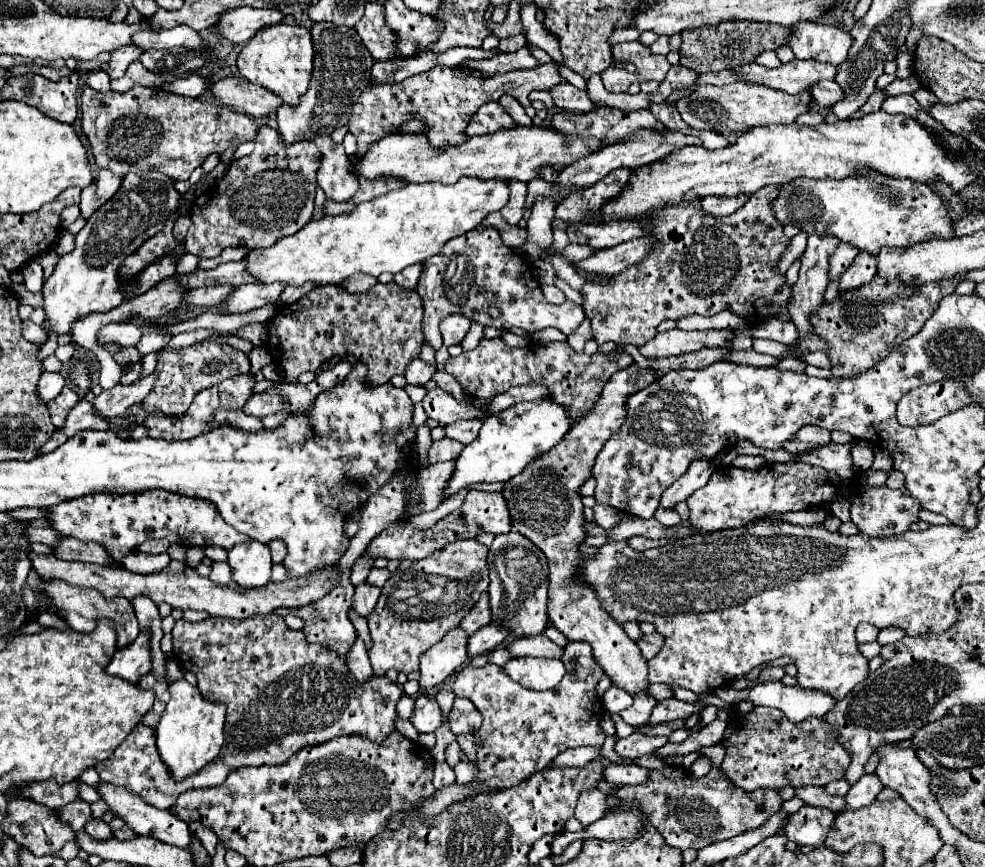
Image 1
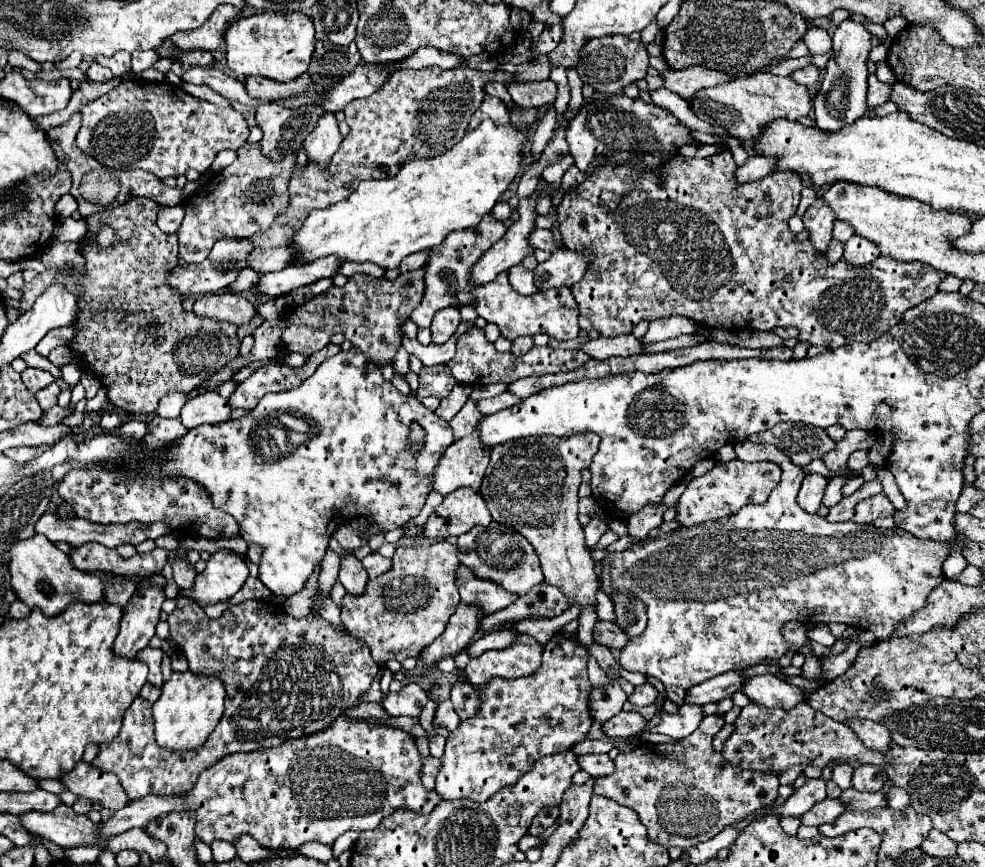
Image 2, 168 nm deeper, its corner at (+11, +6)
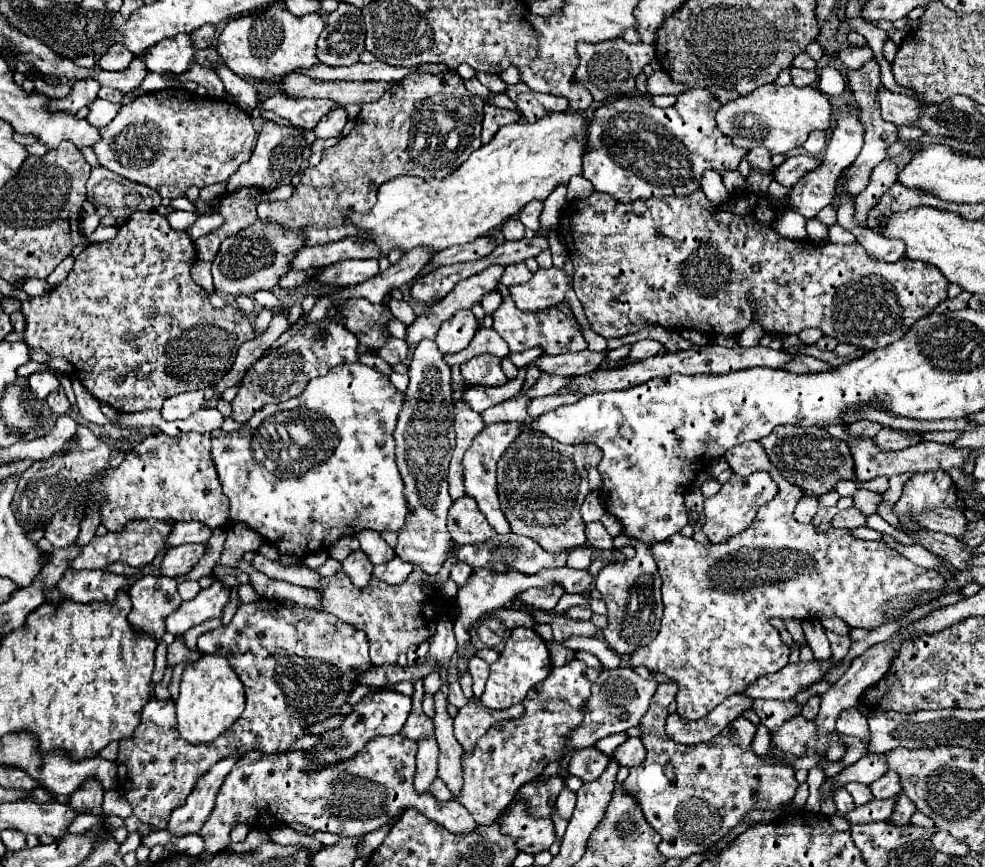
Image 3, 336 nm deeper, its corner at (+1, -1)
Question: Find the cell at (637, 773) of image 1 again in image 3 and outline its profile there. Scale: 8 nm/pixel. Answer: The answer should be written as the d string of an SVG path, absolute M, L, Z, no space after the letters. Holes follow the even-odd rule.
M585 748L585 750L579 750L571 762L569 762L569 772L577 778L581 778L583 782L593 782L597 780L607 764L609 764L609 756L605 756L603 752L599 752L597 748Z

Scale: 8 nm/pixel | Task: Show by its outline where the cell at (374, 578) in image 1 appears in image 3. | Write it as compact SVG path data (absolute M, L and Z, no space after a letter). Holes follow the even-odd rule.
M395 556L393 560L375 566L373 576L379 578L379 580L383 580L383 582L387 582L387 584L403 584L407 580L407 576L409 576L411 570L413 570L413 564L407 564L405 560L401 560L401 558Z

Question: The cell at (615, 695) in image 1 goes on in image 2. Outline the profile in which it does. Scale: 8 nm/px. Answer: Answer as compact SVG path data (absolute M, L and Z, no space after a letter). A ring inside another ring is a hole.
M589 657L589 663L587 663L587 671L589 671L589 681L593 683L593 685L605 685L607 683L607 675L605 675L605 671L597 665L597 661L595 661L595 657Z

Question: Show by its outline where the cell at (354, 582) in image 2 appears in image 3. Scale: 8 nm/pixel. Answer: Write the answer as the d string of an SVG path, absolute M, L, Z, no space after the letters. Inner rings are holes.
M355 550L343 560L343 572L351 578L351 582L357 588L365 588L371 580L373 564L369 562L369 558L361 550Z

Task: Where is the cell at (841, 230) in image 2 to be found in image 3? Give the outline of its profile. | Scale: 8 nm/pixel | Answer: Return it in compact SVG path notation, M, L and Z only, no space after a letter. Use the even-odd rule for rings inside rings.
M883 160L873 168L873 176L867 184L867 188L855 198L853 206L853 218L859 228L867 228L867 212L881 200L885 190L895 184L897 178L897 164L889 164Z

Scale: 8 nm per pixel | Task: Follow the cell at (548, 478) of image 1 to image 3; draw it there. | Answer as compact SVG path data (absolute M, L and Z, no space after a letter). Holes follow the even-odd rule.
M521 432L497 464L501 510L515 534L529 536L549 554L571 552L587 542L579 508L589 494L587 468L597 466L603 454L595 444L561 444L539 432Z

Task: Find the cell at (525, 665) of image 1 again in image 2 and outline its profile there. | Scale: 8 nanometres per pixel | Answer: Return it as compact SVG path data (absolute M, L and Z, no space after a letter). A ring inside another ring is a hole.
M523 633L517 635L515 643L505 649L485 651L481 657L475 657L465 667L465 677L471 685L479 687L489 683L495 677L515 679L527 677L539 669L543 655L543 645L535 637Z

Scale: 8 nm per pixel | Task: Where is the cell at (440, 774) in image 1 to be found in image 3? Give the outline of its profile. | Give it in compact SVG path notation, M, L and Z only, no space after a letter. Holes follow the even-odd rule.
M435 778L435 780L433 780L433 784L429 786L429 794L435 796L437 800L451 800L451 798L453 798L453 794L449 792L447 784L445 784L441 778Z

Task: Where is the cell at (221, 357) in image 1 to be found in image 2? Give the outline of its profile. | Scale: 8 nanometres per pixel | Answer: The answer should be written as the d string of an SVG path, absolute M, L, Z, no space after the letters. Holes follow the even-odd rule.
M135 197L119 207L93 213L87 219L89 233L83 247L85 273L81 277L71 277L69 265L65 267L65 273L59 273L51 267L45 273L37 275L31 283L23 285L21 289L23 297L19 305L19 313L25 313L27 309L31 309L35 299L55 281L59 281L65 289L71 289L77 295L77 317L73 321L75 337L71 339L69 349L83 359L79 369L91 373L101 381L103 387L107 387L107 397L113 405L135 415L155 413L157 401L167 391L177 389L189 393L201 381L211 377L211 373L217 373L223 365L227 365L239 355L239 339L235 325L225 321L215 321L209 317L199 317L195 313L185 311L181 307L181 293L167 285L165 281L167 273L171 273L171 269L177 267L179 245L177 245L177 235L163 233L155 225L157 209L159 205L155 201L145 197ZM103 225L115 229L115 247L99 249L95 245L95 233Z

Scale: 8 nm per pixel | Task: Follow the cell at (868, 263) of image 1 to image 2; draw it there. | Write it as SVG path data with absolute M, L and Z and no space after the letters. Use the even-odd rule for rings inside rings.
M853 235L851 241L845 243L843 259L845 259L849 265L867 265L867 263L871 263L873 259L877 259L879 255L881 255L881 251L879 251L877 245L873 245L873 241L867 241L865 237Z

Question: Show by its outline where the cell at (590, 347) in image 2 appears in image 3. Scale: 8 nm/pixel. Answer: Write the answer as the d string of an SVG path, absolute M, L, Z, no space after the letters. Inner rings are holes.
M581 350L581 352L557 354L557 356L543 354L535 362L547 374L575 376L575 374L581 374L581 372L593 372L605 358L607 358L607 350L603 350L603 352Z

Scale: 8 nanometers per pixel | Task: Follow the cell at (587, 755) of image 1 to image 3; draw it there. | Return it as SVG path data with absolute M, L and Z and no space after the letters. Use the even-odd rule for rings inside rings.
M629 738L621 746L617 746L613 752L613 760L617 760L619 764L623 764L627 768L641 764L645 760L645 746L643 746L641 738Z

